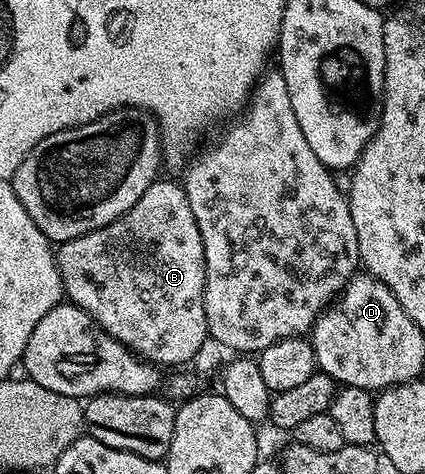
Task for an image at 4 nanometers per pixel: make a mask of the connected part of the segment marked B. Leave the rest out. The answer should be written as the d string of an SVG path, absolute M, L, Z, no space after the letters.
M158 180L135 200L135 204L123 216L111 220L103 228L95 228L95 232L87 232L83 236L75 236L75 240L67 240L56 247L57 267L61 277L61 288L64 297L72 302L74 306L83 308L91 320L95 320L104 328L119 344L123 344L132 350L146 362L153 363L154 366L162 368L181 368L184 362L189 362L201 349L209 338L209 329L207 328L207 312L203 308L203 292L205 291L205 257L203 256L203 240L199 236L199 224L195 224L195 212L191 212L191 204L187 200L187 192L180 181L164 182Z

